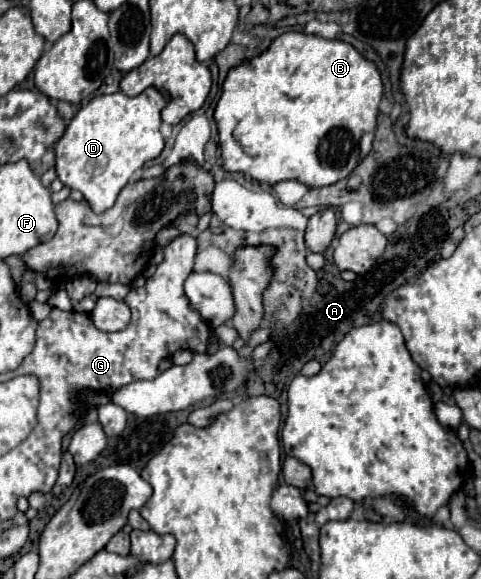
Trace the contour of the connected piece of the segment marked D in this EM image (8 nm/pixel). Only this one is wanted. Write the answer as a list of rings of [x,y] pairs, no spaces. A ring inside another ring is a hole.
[[[147,87],[137,97],[121,91],[113,95],[97,95],[83,105],[65,127],[65,133],[55,141],[55,171],[61,183],[83,193],[85,201],[95,213],[113,207],[119,191],[129,183],[131,175],[147,161],[155,159],[165,145],[161,135],[161,109],[167,105],[165,97]]]

